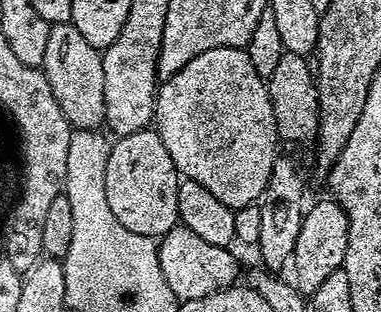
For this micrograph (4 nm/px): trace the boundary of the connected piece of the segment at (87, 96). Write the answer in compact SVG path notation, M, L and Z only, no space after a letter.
M72 23L67 25L50 25L47 35L47 47L43 54L40 68L45 74L47 83L51 83L51 91L59 107L63 107L63 115L73 129L100 130L105 125L105 104L103 103L103 59L102 50L91 47L87 39Z

